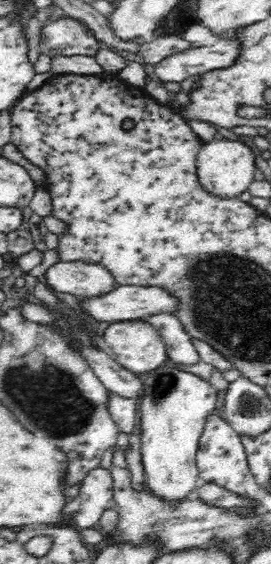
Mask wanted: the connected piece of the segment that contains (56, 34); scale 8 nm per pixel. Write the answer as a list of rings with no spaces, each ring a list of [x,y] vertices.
[[[62,17],[42,28],[38,53],[46,57],[95,57],[105,46],[80,20]]]

